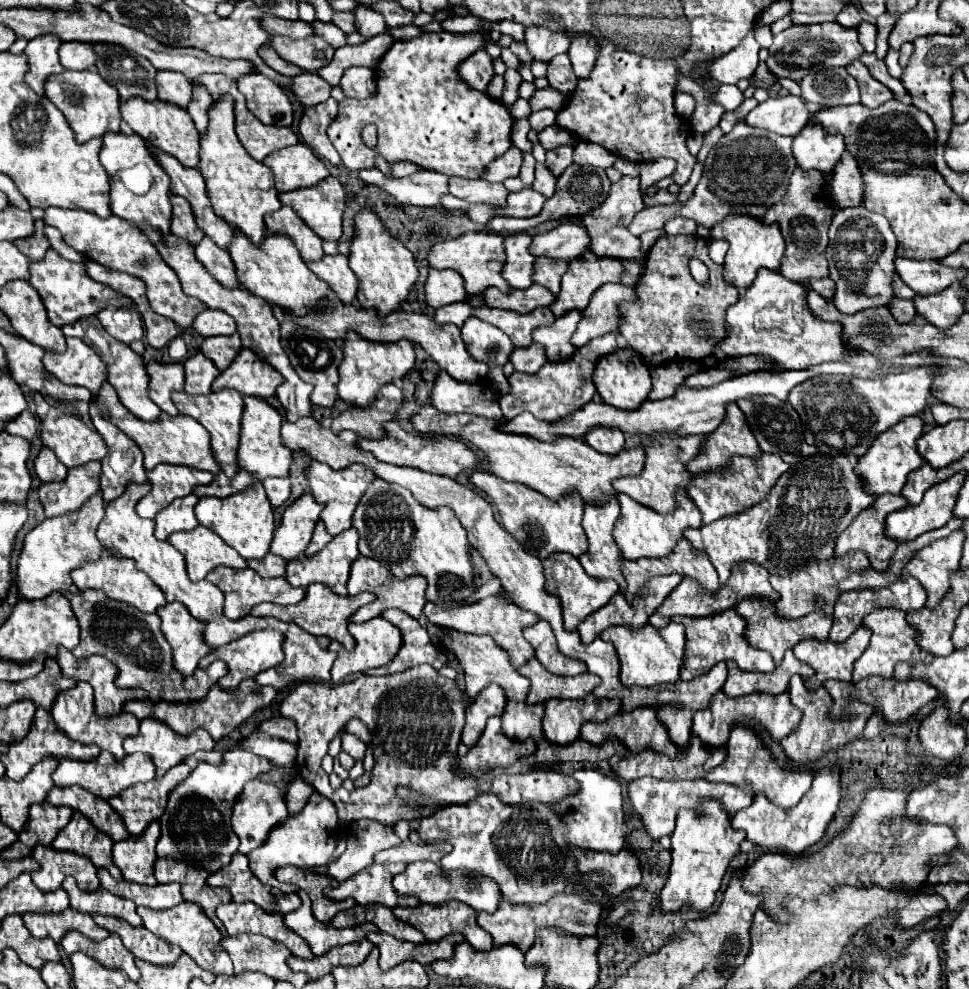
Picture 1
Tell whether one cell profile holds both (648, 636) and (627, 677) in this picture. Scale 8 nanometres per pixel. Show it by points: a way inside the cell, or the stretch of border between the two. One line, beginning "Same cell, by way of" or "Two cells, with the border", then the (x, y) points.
Same cell, by way of (641, 656)

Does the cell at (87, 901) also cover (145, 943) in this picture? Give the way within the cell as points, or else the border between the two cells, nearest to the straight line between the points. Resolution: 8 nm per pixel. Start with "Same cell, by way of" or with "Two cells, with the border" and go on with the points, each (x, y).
Two cells, with the border (92, 915), (101, 914), (104, 916), (113, 916), (128, 921), (132, 926), (143, 926)

